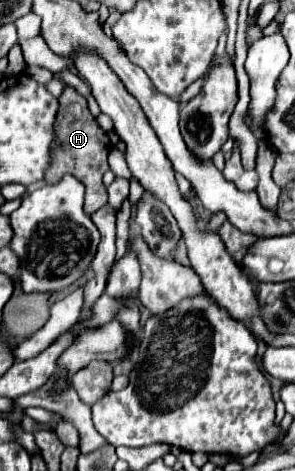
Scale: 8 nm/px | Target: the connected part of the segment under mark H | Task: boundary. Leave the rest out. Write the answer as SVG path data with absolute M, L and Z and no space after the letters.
M61 94L55 120L55 146L51 146L51 166L43 180L47 184L55 184L59 182L59 178L63 178L63 174L73 174L85 186L83 210L91 216L95 210L107 204L107 190L101 178L109 170L109 150L111 142L107 134L99 128L95 116L89 112L87 100L81 94Z

